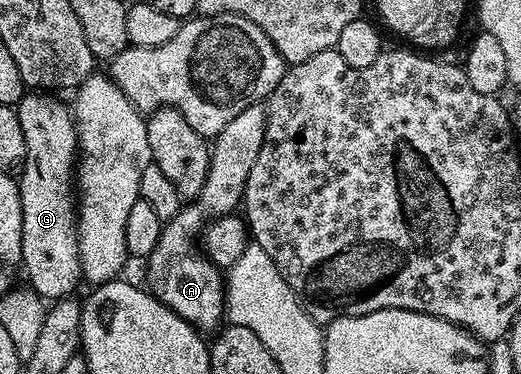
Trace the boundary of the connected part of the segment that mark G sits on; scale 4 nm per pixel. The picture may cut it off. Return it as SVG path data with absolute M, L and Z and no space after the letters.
M28 92L16 105L26 139L26 158L17 188L22 206L22 260L29 287L44 300L65 299L81 283L81 256L78 250L75 165L79 144L71 109L48 92Z

